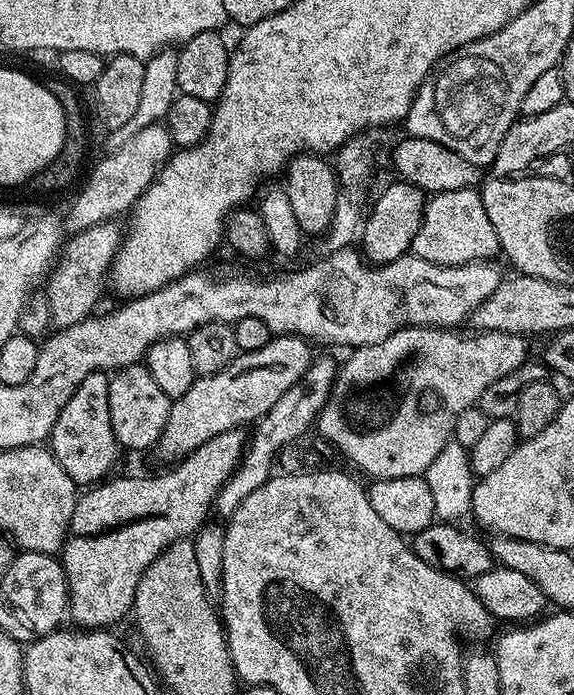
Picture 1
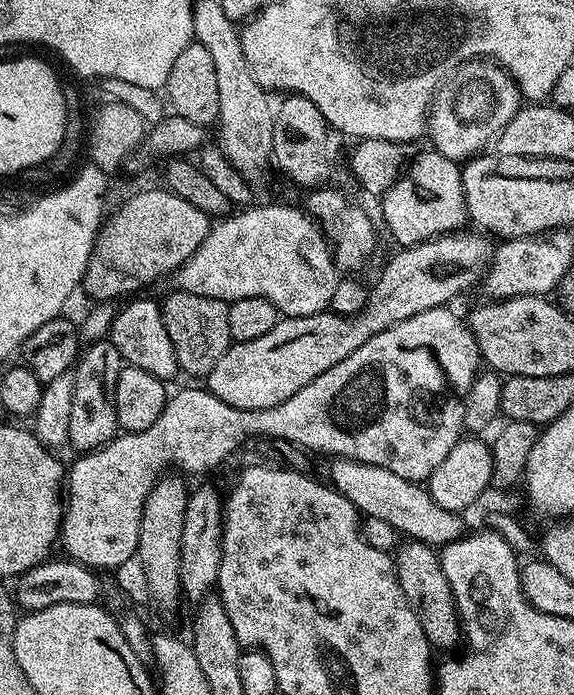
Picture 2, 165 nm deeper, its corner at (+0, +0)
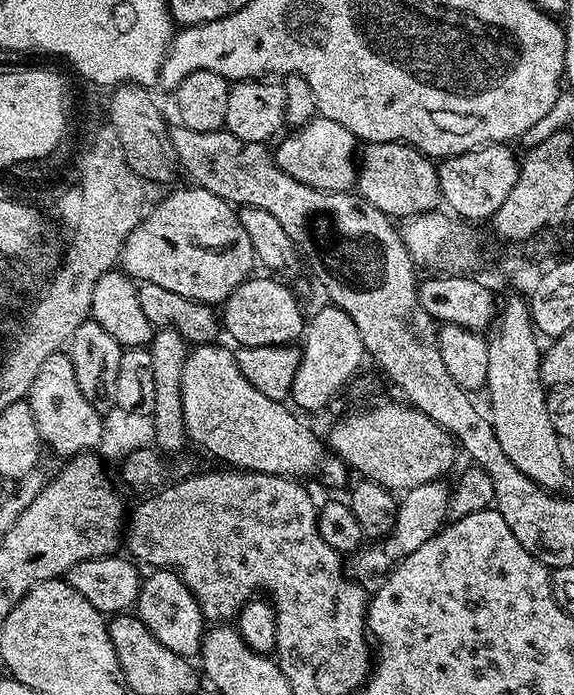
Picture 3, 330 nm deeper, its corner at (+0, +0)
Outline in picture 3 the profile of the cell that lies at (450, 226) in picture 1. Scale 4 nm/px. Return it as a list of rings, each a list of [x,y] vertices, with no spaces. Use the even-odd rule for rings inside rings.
[[[394,142],[368,144],[365,149],[358,156],[358,194],[370,206],[378,206],[390,218],[422,215],[441,207],[437,165],[423,152]]]

